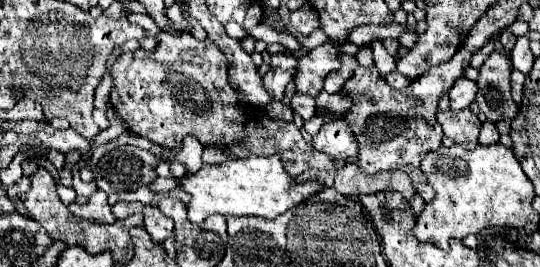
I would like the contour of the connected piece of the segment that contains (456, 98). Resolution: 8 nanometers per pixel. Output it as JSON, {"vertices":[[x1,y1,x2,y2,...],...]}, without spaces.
{"vertices":[[460,77,460,79,456,79,456,83,452,85,452,89,450,89,450,93,448,93,452,111,460,111,460,109,470,107,470,103,474,103,476,91,478,91,476,83,470,81,468,77]]}

